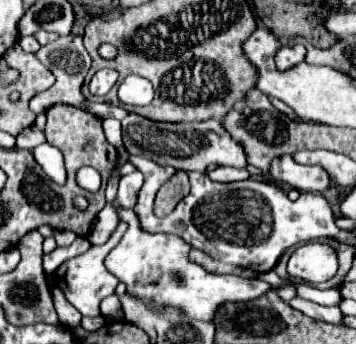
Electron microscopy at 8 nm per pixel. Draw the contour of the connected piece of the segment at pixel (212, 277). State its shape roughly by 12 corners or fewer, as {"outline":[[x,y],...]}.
{"outline":[[134,209],[106,269],[156,313],[214,323],[262,297],[262,279],[208,273],[178,235],[146,233]]}

